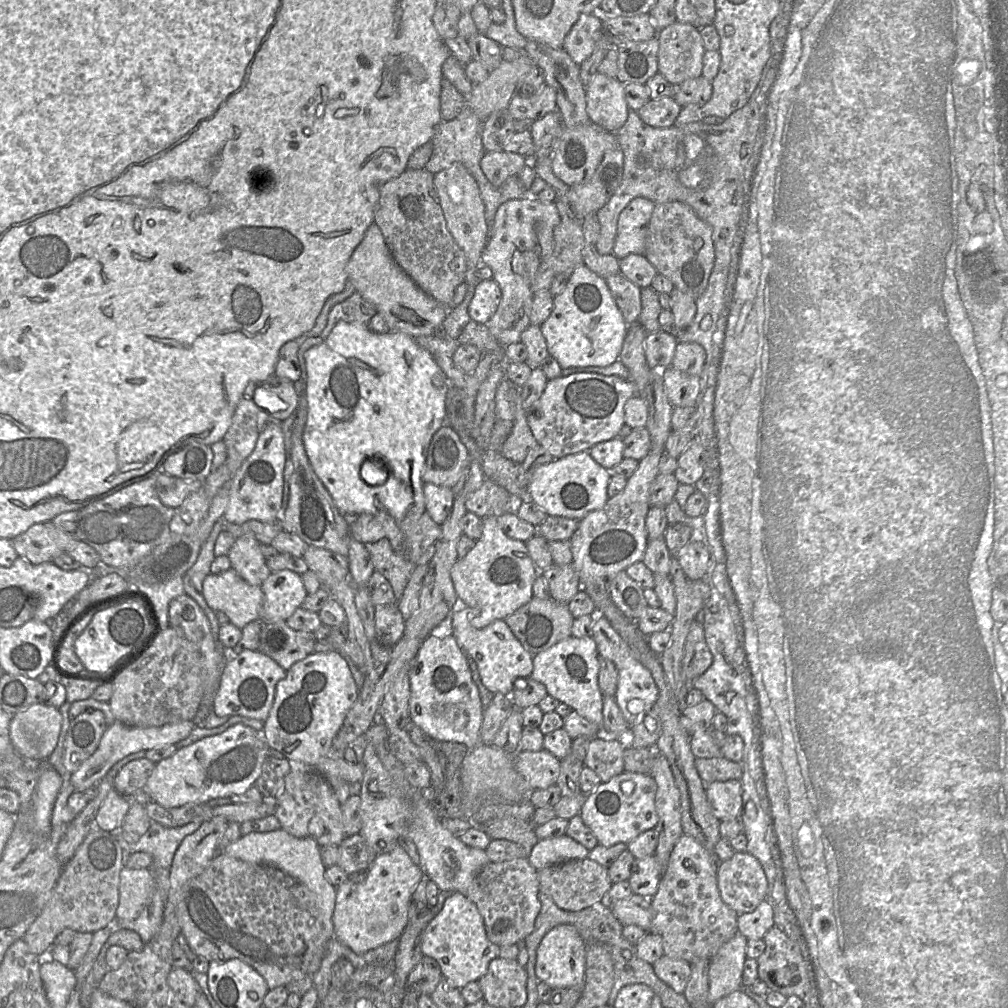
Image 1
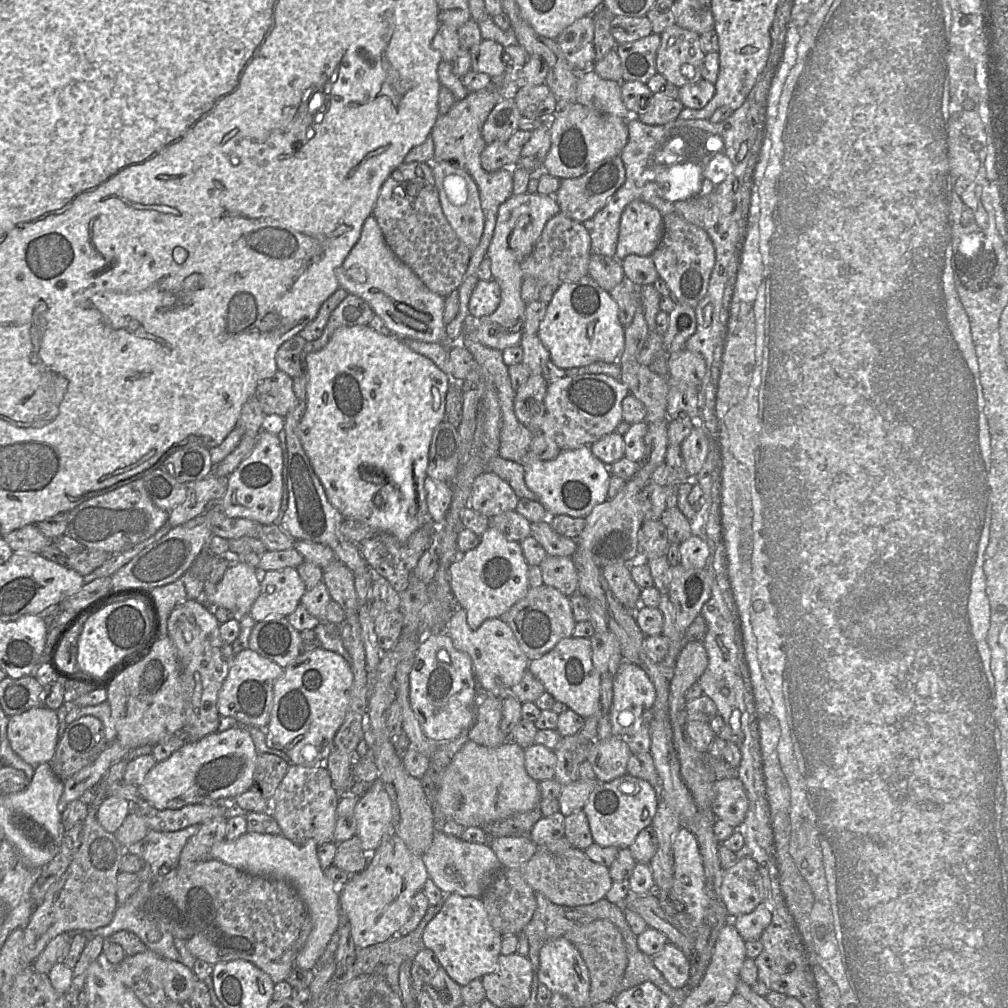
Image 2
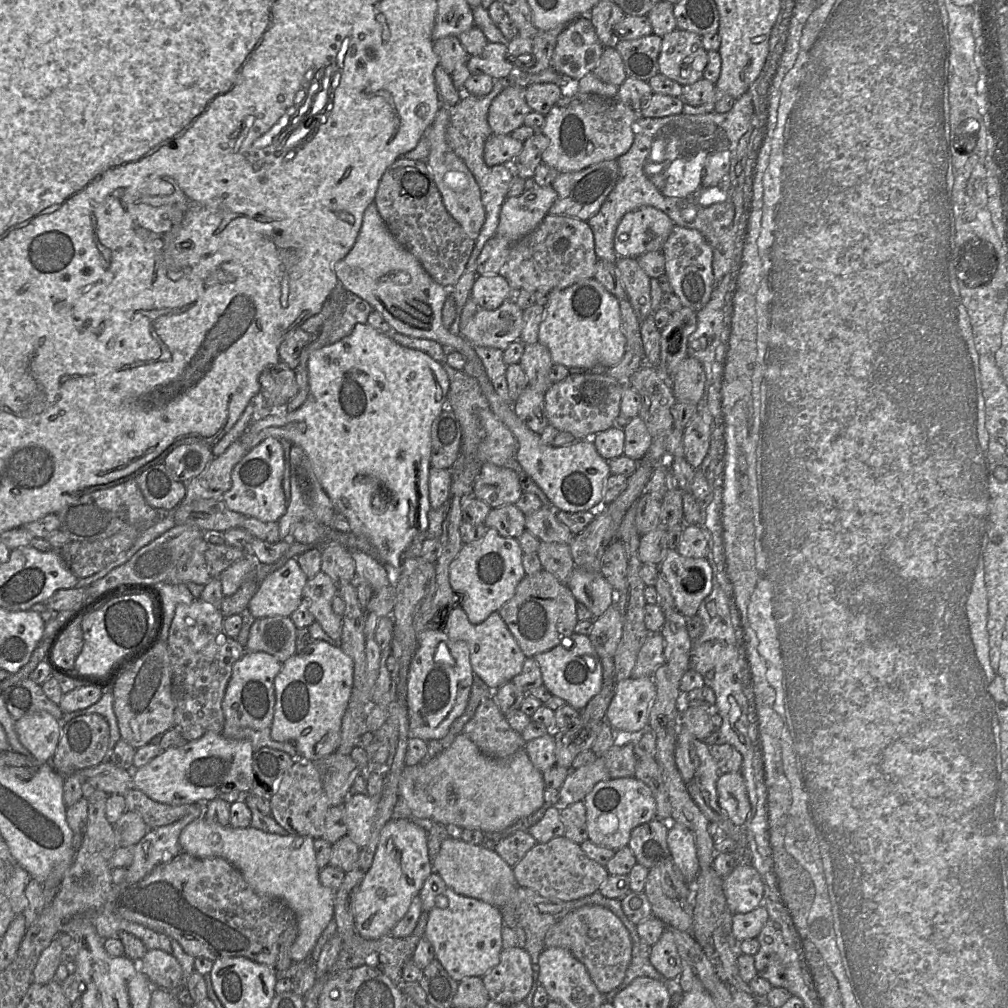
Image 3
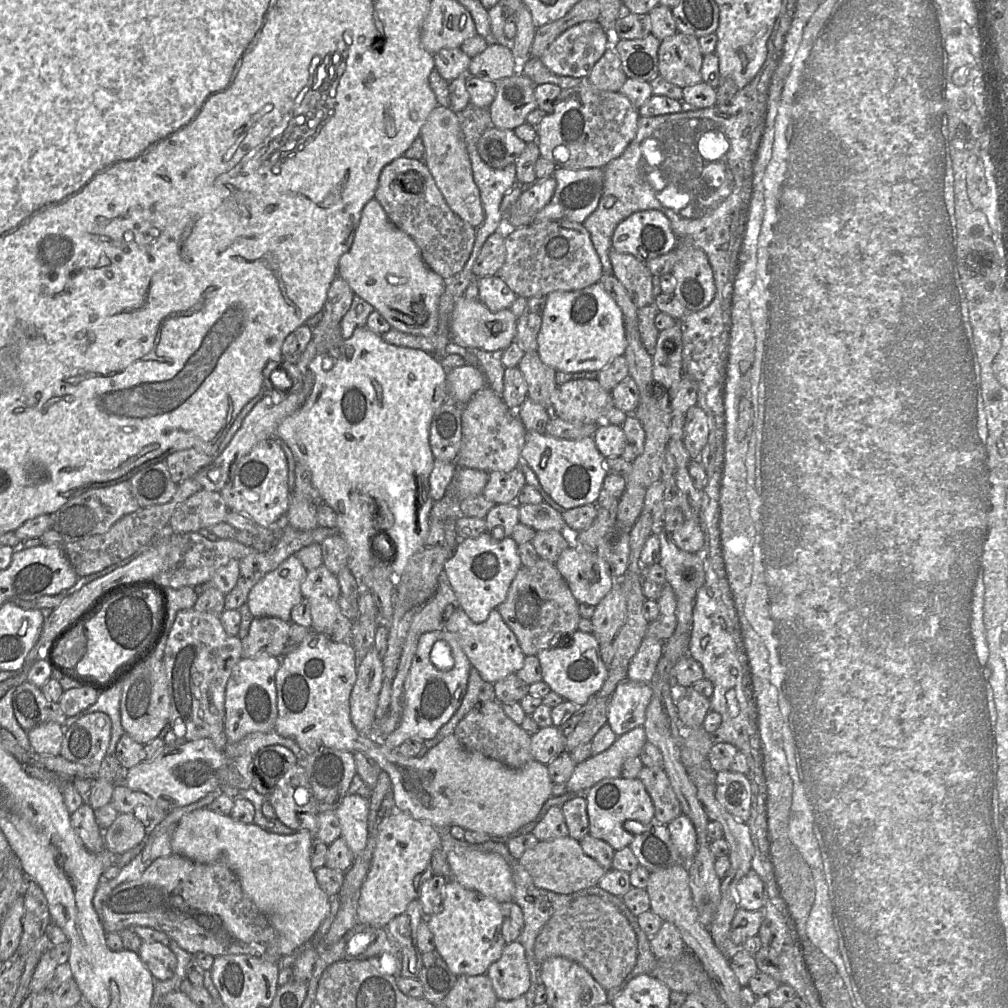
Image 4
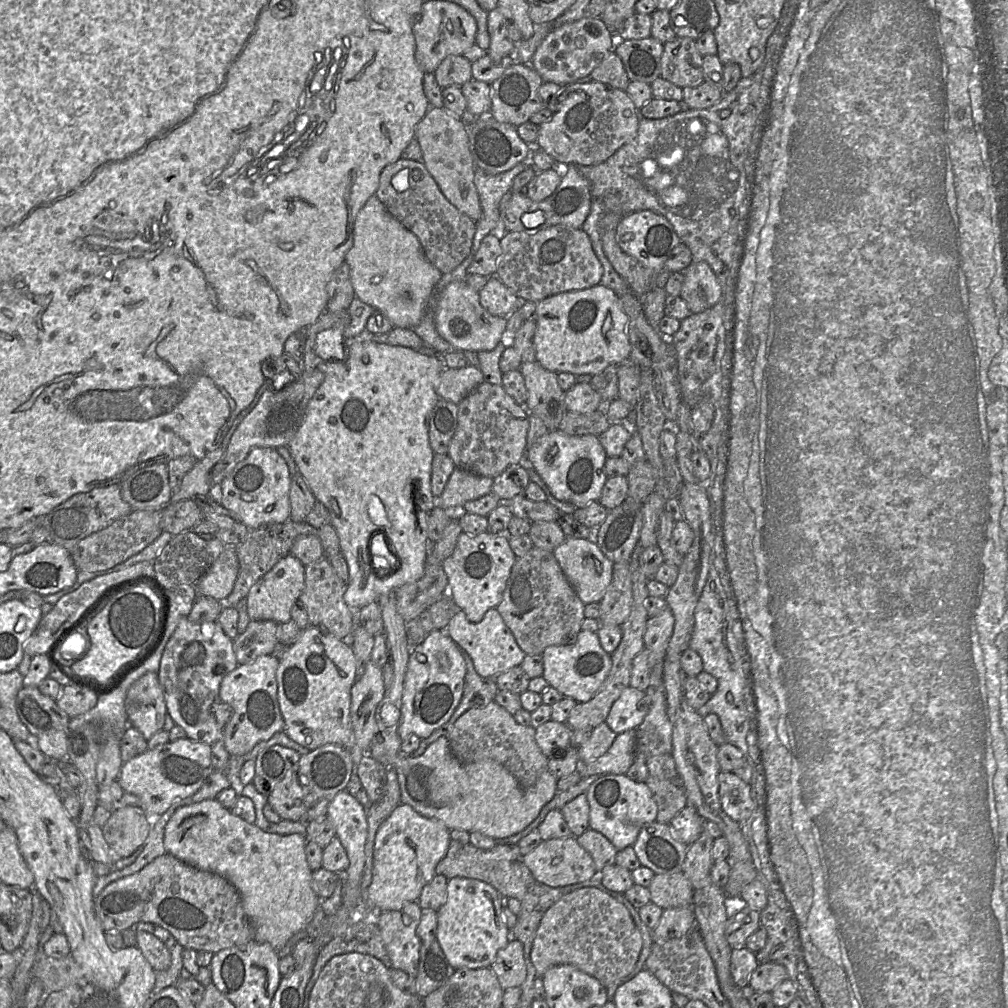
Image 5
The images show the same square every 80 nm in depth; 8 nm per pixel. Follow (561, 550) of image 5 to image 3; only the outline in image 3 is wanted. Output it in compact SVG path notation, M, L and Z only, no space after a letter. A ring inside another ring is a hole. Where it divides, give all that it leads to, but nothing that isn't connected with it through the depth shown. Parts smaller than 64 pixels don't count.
M576 566L567 585L575 599L591 611L594 619L601 616L612 604L614 589L601 572L589 572Z

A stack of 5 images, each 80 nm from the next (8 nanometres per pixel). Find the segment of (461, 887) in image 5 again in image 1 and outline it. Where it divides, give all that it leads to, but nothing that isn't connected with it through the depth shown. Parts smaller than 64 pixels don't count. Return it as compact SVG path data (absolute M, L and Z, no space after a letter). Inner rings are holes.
M453 892L444 901L443 908L427 925L422 936L422 955L434 958L443 977L457 989L484 976L490 961L499 956L499 951L500 947L487 937L477 906L460 892Z

